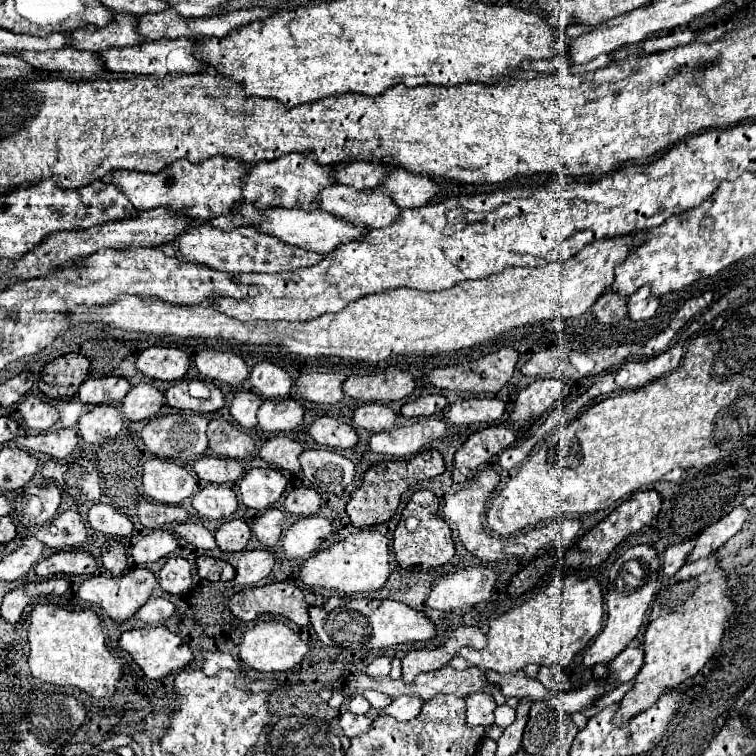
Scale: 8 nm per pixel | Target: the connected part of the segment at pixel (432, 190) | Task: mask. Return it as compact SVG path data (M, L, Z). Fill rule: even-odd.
M393 169L387 173L383 183L379 187L389 189L391 199L397 201L397 207L407 209L407 207L421 207L427 203L435 193L439 193L439 185L421 175L413 175L405 169Z

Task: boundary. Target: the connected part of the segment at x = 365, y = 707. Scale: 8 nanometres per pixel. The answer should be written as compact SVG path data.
M355 693L353 697L351 697L351 701L349 701L349 711L353 711L353 713L357 713L357 715L365 715L365 713L369 713L369 709L371 709L371 705L369 705L369 701L363 697L363 695L359 695L359 693Z

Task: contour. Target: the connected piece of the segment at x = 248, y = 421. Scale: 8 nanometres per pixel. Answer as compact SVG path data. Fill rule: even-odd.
M245 391L245 393L239 393L235 395L229 411L231 411L231 417L245 429L251 429L257 425L257 409L261 405L261 397L251 393L251 391Z

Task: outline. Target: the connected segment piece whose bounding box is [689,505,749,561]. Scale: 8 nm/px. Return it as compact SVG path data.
M739 505L735 507L729 515L725 515L721 521L705 527L699 535L697 535L697 545L695 549L689 553L689 561L697 561L697 559L705 559L711 553L715 553L719 547L723 547L737 531L741 531L743 523L747 521L749 511Z

